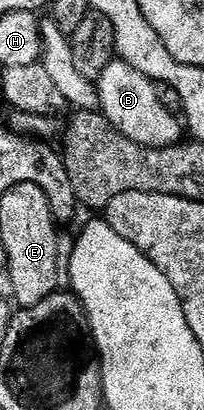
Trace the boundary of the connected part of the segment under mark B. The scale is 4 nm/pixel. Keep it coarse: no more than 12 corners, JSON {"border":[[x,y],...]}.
{"border":[[130,64],[100,73],[99,109],[150,148],[181,141],[181,119]]}

